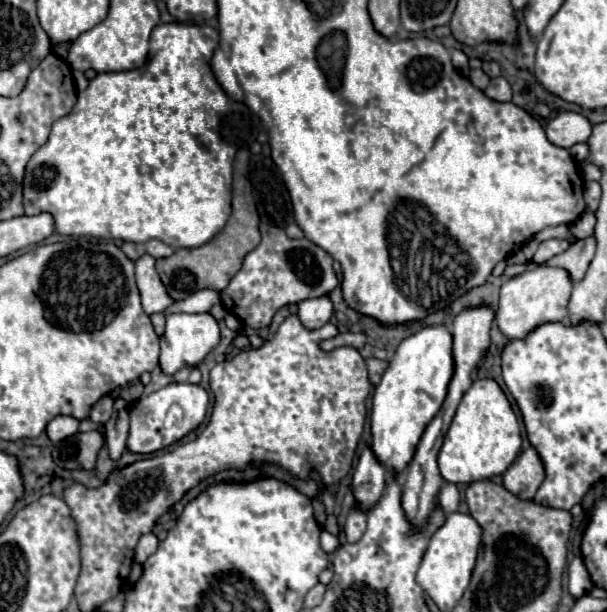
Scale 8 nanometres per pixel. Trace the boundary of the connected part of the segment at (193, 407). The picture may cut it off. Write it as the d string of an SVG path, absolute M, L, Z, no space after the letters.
M168 384L148 396L142 396L136 400L130 408L130 430L126 448L134 454L152 454L156 450L162 450L180 438L184 438L188 432L198 428L206 416L208 410L208 394L198 384Z

